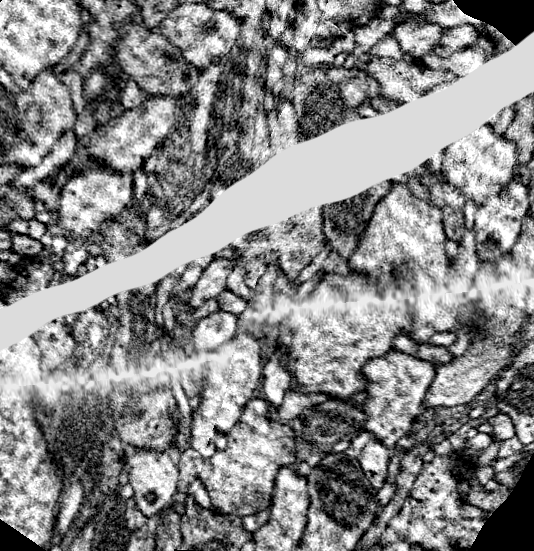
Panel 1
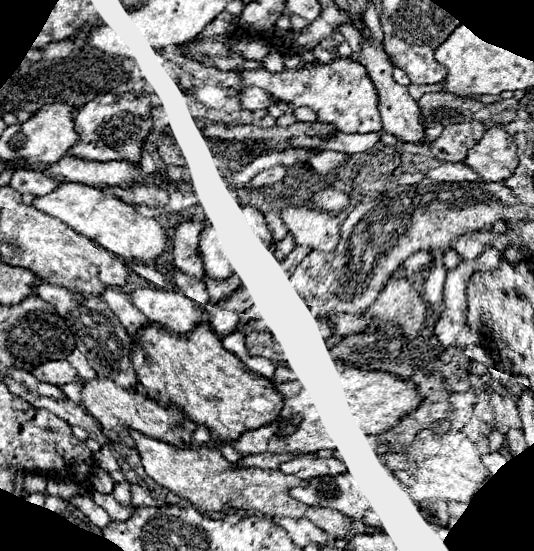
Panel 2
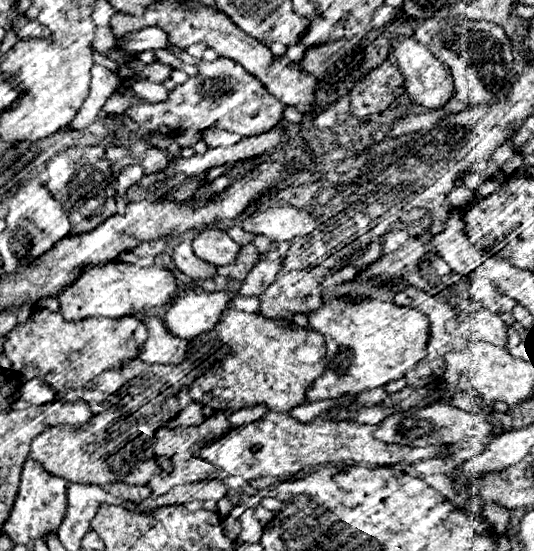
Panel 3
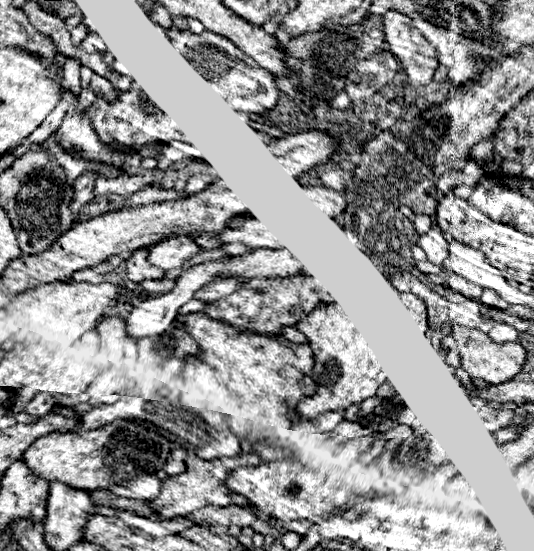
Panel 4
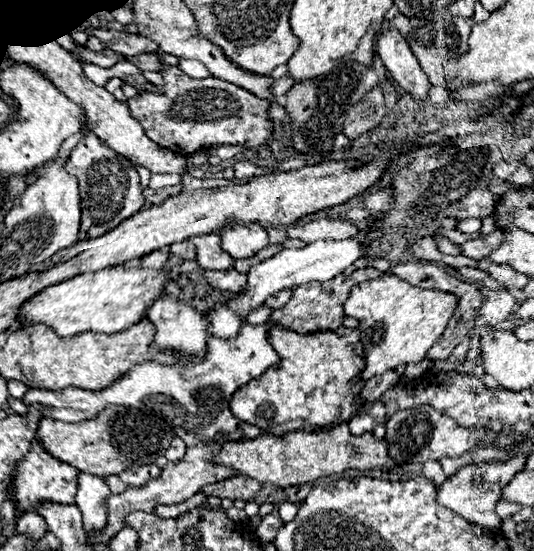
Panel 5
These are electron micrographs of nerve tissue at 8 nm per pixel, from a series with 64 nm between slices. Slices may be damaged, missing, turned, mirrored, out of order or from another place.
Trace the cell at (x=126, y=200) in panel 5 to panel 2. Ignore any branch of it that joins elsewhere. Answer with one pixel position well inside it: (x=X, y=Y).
(x=109, y=126)

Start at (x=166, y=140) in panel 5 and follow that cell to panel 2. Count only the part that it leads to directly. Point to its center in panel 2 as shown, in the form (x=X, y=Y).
(x=346, y=98)

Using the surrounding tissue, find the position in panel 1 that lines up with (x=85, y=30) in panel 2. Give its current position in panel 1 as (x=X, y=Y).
(x=38, y=427)

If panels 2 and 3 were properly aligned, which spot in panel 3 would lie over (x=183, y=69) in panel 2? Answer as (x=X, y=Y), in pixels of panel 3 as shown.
(x=97, y=130)

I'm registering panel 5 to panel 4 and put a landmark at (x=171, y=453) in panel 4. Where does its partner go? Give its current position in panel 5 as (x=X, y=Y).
(x=173, y=441)

